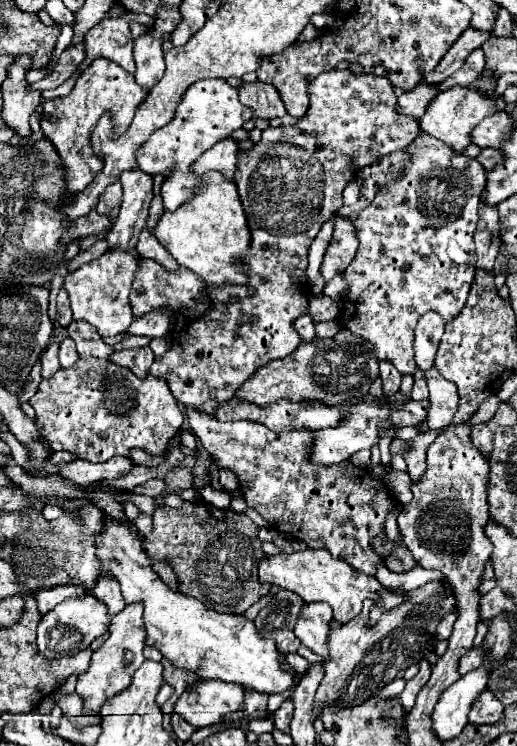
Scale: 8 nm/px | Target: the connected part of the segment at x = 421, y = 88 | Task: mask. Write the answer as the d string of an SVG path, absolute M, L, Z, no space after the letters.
M418 84L412 92L404 92L398 98L398 112L414 118L422 118L430 102L438 96L438 84Z

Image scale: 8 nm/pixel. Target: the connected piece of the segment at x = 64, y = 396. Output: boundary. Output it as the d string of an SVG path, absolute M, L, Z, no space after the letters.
M74 320L68 326L68 334L76 342L80 354L78 362L72 368L60 368L52 378L42 380L36 394L30 398L30 406L36 410L36 424L44 428L42 436L46 436L54 450L74 452L78 458L88 462L106 462L114 456L128 456L130 448L144 448L156 456L162 454L168 440L180 430L184 420L168 382L152 374L138 378L130 368L112 364L110 356L116 352L114 346L106 344L96 328L84 320Z

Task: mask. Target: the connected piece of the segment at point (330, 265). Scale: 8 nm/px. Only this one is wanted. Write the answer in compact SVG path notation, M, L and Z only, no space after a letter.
M334 216L334 234L326 248L324 262L322 262L322 276L326 280L332 280L336 274L342 274L348 264L352 262L352 256L358 250L358 236L352 220L348 216Z

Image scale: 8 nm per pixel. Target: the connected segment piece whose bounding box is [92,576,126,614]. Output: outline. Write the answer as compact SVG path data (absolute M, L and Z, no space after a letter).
M102 576L102 580L98 580L96 588L92 590L92 594L98 600L102 600L104 604L108 604L110 614L120 612L120 608L126 606L122 592L120 592L120 584L116 584L116 578L112 578L112 576Z

